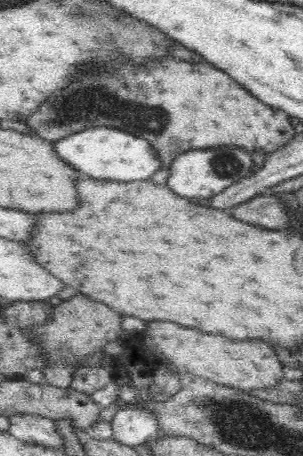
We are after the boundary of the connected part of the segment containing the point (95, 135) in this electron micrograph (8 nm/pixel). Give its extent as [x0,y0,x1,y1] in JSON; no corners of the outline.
[55,126,166,183]

